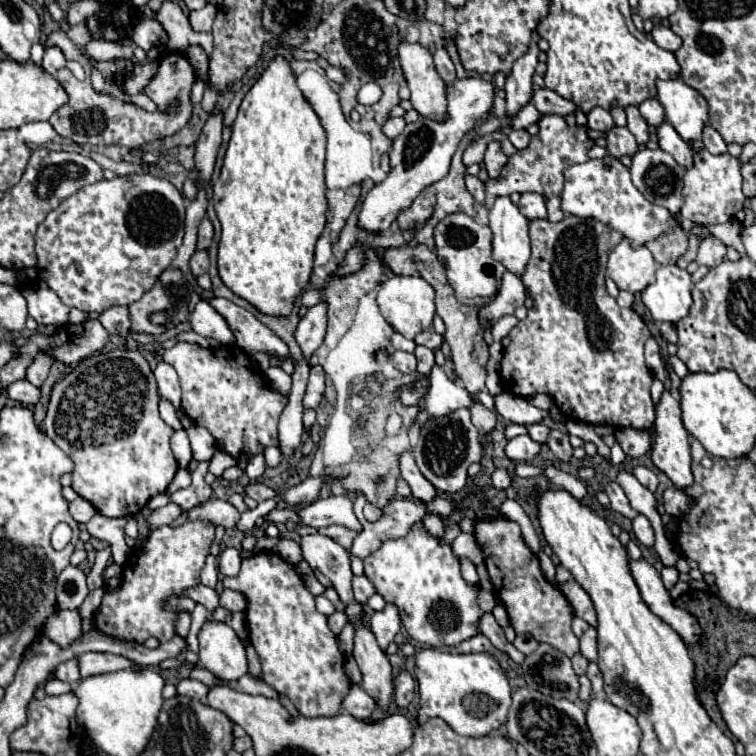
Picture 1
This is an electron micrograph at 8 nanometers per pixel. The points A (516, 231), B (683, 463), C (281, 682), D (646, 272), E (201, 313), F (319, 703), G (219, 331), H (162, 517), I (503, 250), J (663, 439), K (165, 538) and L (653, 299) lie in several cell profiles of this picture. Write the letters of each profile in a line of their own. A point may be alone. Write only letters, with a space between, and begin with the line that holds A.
A I
B J
C F
D
E G
H
K
L

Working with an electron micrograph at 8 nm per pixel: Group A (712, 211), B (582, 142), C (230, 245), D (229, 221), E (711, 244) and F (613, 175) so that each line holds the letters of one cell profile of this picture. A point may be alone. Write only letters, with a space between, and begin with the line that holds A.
A
B
C D
E
F

